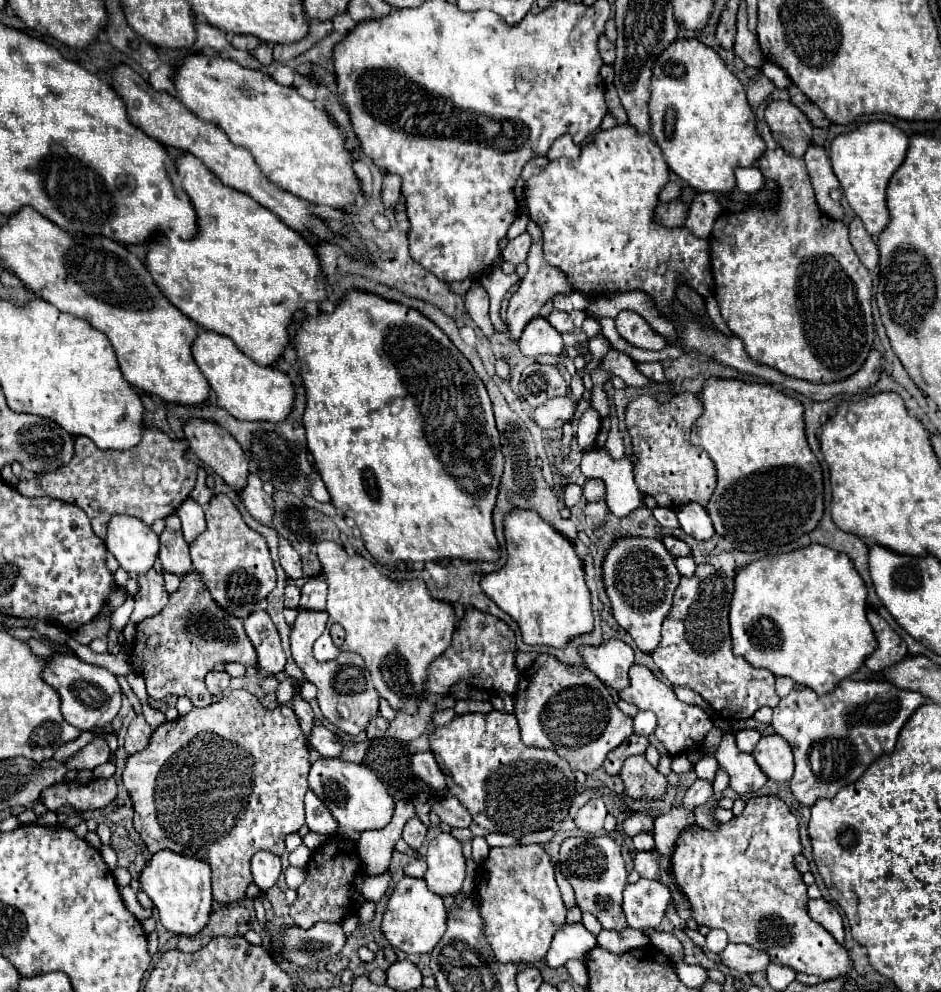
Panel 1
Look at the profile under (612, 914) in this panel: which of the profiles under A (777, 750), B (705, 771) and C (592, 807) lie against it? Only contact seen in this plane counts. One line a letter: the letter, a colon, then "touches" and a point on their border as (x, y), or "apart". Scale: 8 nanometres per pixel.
A: apart
B: apart
C: touches (592, 834)

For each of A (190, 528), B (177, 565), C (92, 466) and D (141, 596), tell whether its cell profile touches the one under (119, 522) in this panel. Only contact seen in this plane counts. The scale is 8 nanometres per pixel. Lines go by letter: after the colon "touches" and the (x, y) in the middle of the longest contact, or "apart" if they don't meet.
A: apart
B: touches (158, 546)
C: touches (125, 515)
D: touches (143, 572)

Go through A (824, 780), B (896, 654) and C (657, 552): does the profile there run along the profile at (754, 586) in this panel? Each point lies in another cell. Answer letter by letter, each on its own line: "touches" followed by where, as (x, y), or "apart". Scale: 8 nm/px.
A: touches (822, 694)
B: touches (873, 633)
C: apart

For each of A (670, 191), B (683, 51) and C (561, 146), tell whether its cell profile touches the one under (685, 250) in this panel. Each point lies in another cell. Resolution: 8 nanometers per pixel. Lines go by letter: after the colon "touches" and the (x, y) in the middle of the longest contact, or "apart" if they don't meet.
A: touches (660, 191)
B: touches (660, 150)
C: touches (568, 158)

